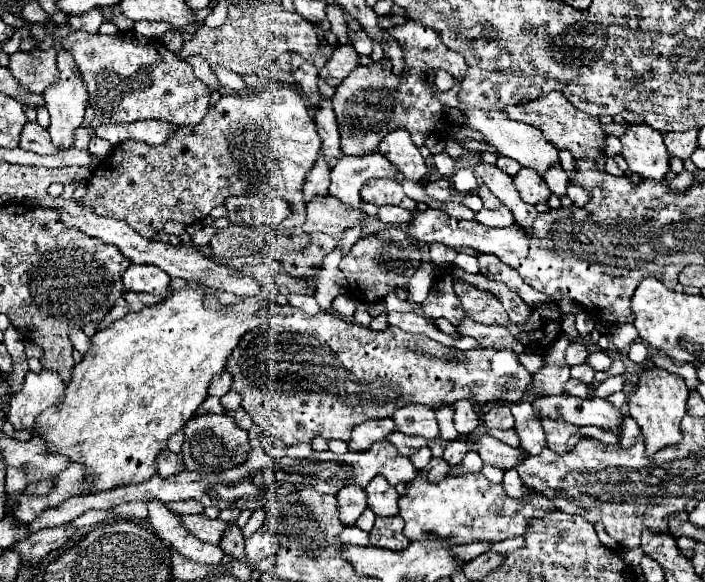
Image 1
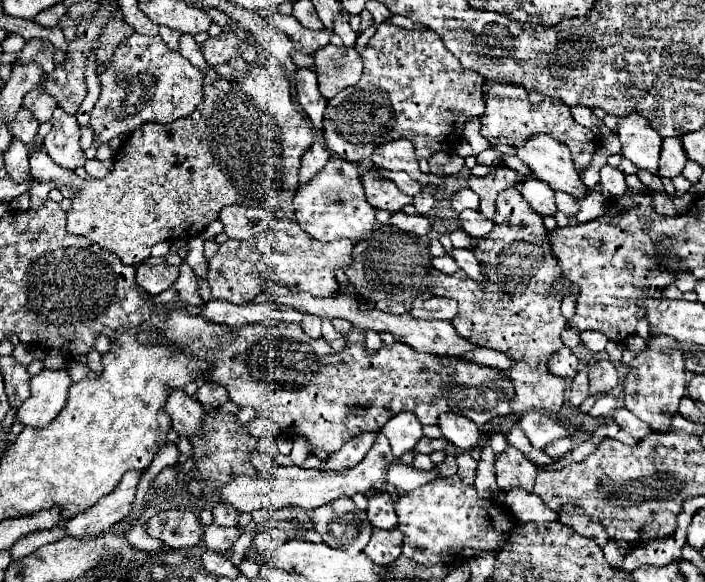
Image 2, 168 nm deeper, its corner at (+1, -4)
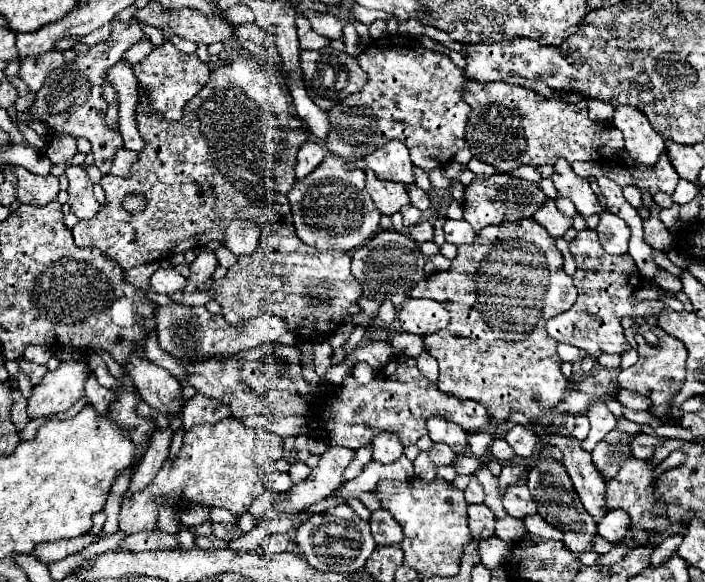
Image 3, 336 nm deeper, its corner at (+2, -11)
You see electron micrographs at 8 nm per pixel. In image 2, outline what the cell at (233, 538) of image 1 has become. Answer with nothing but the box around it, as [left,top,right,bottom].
[203,524,241,552]

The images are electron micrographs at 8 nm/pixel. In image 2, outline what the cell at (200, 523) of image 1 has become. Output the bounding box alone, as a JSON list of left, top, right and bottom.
[145,508,203,550]

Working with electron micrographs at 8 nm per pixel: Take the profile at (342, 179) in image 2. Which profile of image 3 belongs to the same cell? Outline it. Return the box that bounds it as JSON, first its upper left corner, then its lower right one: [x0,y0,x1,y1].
[288,155,380,253]

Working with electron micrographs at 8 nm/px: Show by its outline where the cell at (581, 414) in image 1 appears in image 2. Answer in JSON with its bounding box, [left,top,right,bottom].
[519,410,579,450]

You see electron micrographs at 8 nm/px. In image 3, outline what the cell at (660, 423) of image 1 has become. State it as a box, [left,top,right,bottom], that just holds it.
[618,323,686,419]

